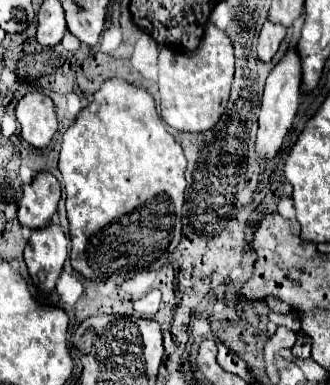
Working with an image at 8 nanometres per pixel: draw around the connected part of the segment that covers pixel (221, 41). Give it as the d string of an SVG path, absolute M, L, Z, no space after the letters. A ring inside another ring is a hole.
M212 22L206 24L204 36L194 52L174 50L170 46L162 46L160 64L158 64L158 86L160 86L160 114L164 122L180 132L204 132L210 130L218 118L226 110L226 102L230 96L230 86L234 80L234 48L228 34L216 28Z

